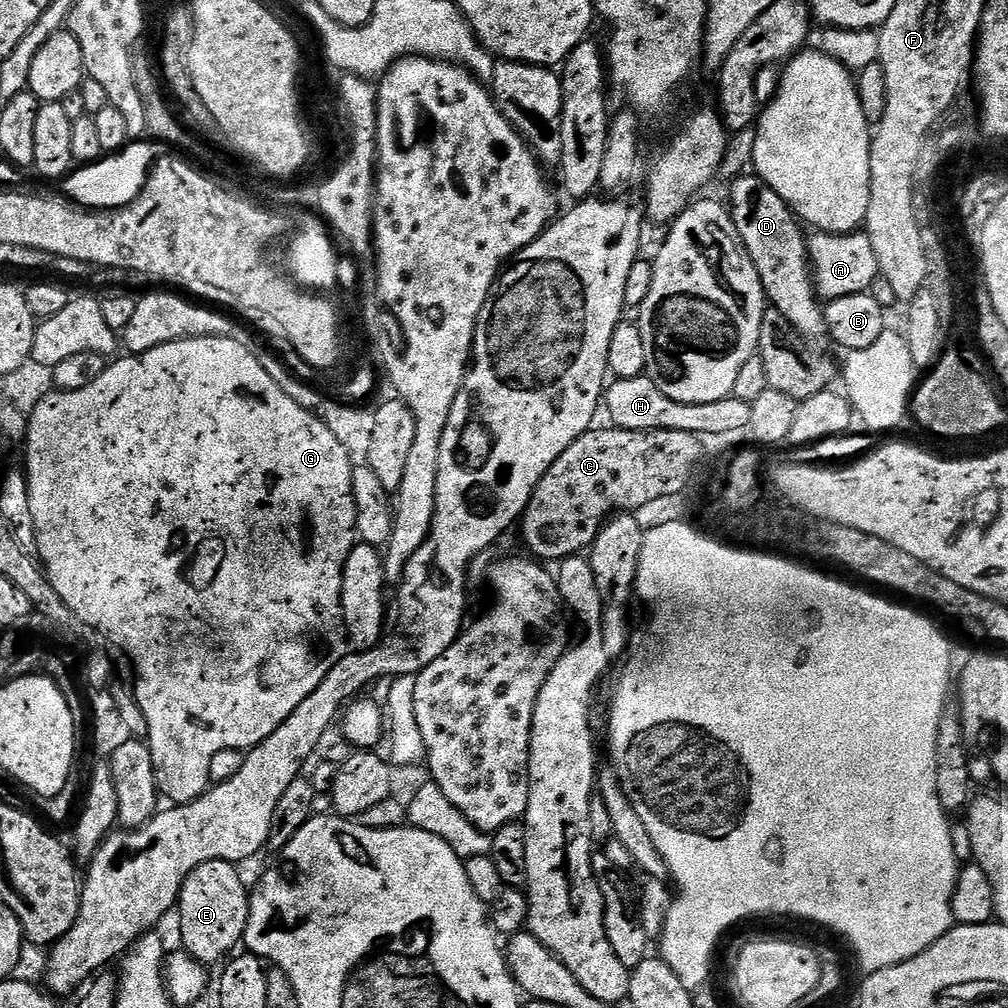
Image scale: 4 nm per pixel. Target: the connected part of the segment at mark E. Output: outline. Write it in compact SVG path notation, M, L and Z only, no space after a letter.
M230 860L206 862L185 878L180 891L180 940L184 943L181 945L183 951L205 966L212 966L215 960L223 961L229 954L235 953L244 938L248 925L250 888L244 885L236 868L239 867Z

